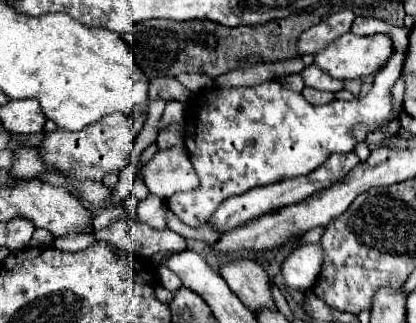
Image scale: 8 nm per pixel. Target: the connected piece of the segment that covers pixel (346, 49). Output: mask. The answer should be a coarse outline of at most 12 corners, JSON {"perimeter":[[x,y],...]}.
{"perimeter":[[352,32],[314,54],[338,80],[374,74],[392,54],[386,34]]}

